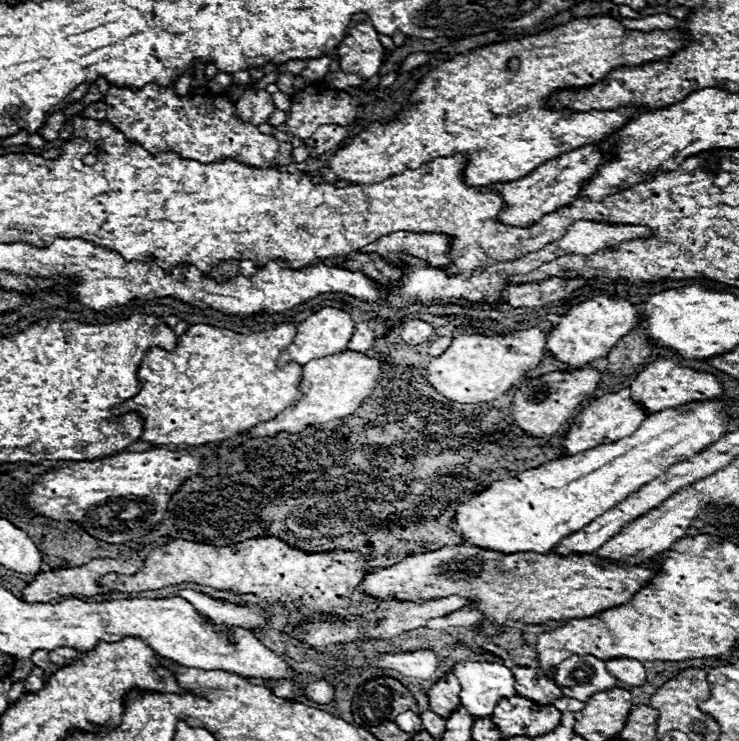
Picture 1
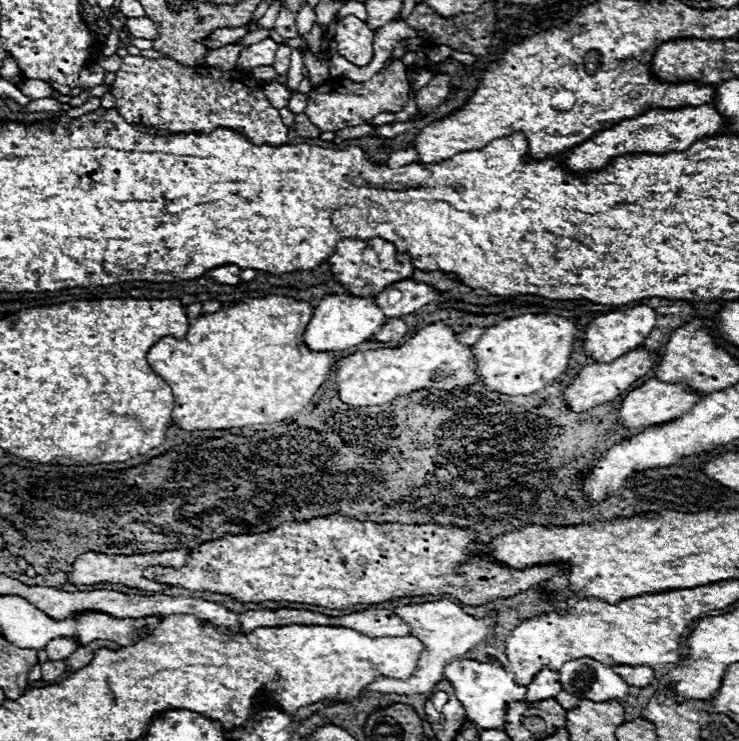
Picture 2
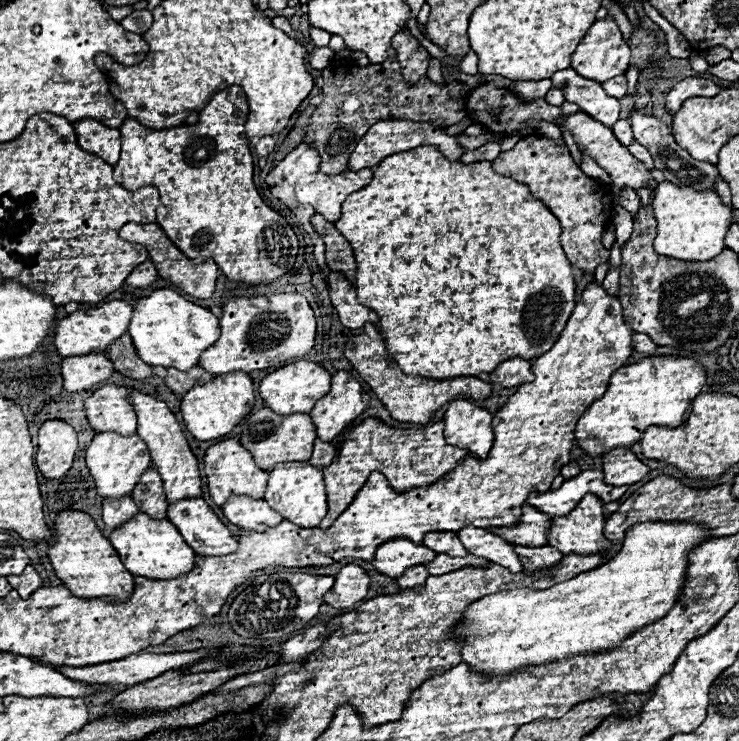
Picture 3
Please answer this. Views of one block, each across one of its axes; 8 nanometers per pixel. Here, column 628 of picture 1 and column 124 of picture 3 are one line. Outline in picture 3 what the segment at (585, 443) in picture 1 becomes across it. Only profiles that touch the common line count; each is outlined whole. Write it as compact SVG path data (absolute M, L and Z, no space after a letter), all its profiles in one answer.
M104 384L94 390L84 404L86 418L96 432L120 432L134 434L136 432L136 414L126 400L126 390L114 384Z

